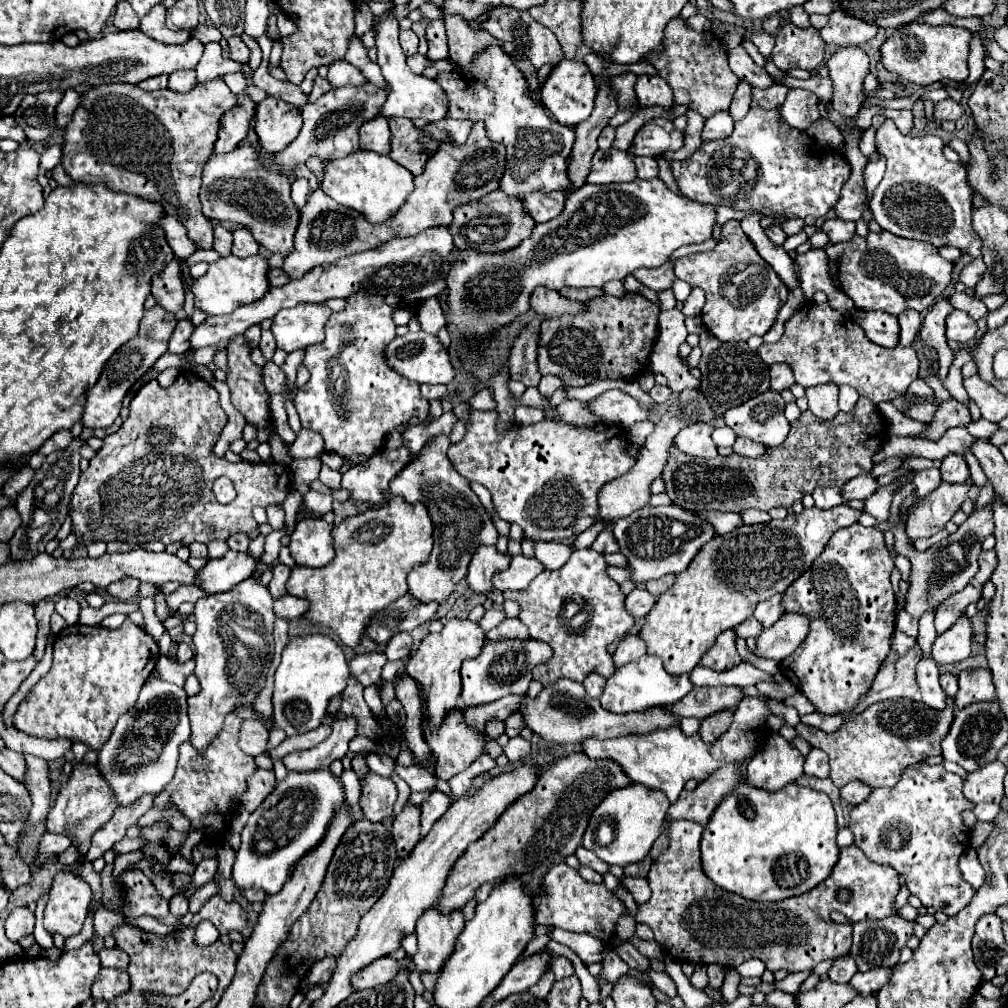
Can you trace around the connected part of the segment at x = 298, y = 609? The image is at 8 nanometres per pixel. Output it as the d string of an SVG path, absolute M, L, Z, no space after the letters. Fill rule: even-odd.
M284 594L274 600L274 612L278 618L284 618L284 620L294 620L294 618L302 616L308 610L306 606L308 606L308 602L294 598L290 594Z

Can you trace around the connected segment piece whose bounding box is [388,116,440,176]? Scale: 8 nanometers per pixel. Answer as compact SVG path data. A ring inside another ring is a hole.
M388 118L390 132L392 132L392 152L390 158L410 170L414 176L424 170L424 162L436 154L440 148L440 140L432 140L426 132L414 126L408 118Z

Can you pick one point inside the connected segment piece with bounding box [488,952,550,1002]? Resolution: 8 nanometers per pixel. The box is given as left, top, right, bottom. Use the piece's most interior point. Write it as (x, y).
(525, 973)

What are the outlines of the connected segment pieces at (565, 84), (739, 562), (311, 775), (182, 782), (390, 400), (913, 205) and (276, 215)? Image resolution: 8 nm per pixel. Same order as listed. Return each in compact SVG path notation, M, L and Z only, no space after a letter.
M562 60L556 68L552 68L548 80L542 86L542 104L550 110L550 114L564 126L574 128L582 120L588 120L594 108L594 98L596 98L598 86L594 74L588 70L588 66L580 60Z
M814 506L812 510L802 510L800 516L788 514L784 520L772 520L770 524L758 526L742 526L736 532L716 536L696 554L688 570L676 576L674 586L658 598L656 606L646 616L646 622L640 630L640 638L646 642L646 654L660 656L664 660L664 670L672 676L690 674L700 664L704 652L712 648L720 632L736 628L746 618L750 618L756 610L756 604L760 604L762 600L768 600L774 594L784 594L788 586L812 566L814 558L822 554L828 544L828 538L838 528L852 526L854 522L858 522L860 514L860 510L848 506L838 506L830 510L820 510Z
M328 768L316 772L288 772L264 804L250 814L246 828L242 830L242 846L236 852L232 868L236 886L262 888L268 894L280 892L294 866L324 840L324 832L328 830L332 816L340 812L340 804L344 804L344 786Z
M228 714L220 734L210 742L204 752L198 752L190 742L180 746L178 768L172 782L154 798L156 808L176 808L190 820L190 832L200 830L214 836L224 836L230 828L230 822L236 814L236 802L244 796L244 788L248 786L248 778L256 772L254 758L244 754L236 746L238 730L242 720L234 714Z
M356 292L356 296L348 296L346 308L342 312L332 312L328 318L328 324L324 328L326 340L322 344L314 344L306 348L304 366L310 370L310 380L298 390L294 398L294 406L298 410L302 428L310 428L324 438L324 450L326 452L338 452L344 456L344 466L340 472L348 470L348 464L352 456L366 454L372 456L380 450L384 444L384 436L392 432L398 424L410 420L410 418L428 418L428 400L420 394L418 384L412 380L406 380L402 376L396 376L392 372L382 352L390 344L390 340L396 336L396 324L392 320L392 306L384 302L384 296L370 294L370 292Z
M886 120L876 132L876 146L888 160L886 174L870 198L870 210L880 228L900 238L934 244L936 248L946 244L956 246L978 258L982 242L970 226L972 190L966 184L966 170L962 164L946 160L942 138L904 136L892 120Z
M238 146L228 154L212 154L202 172L200 202L202 214L212 222L228 222L244 226L252 232L256 242L272 254L288 256L294 248L294 234L300 224L300 210L290 198L290 178L278 168L260 160L256 148Z

